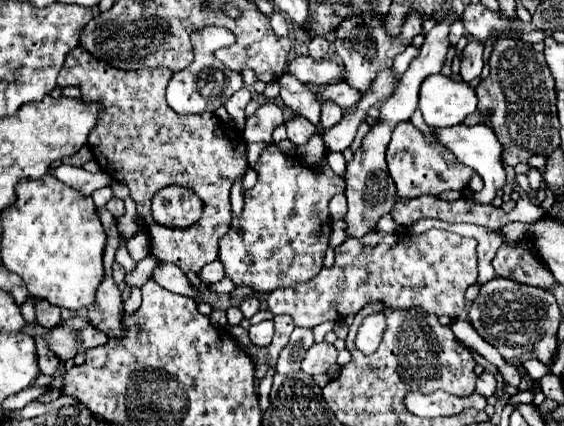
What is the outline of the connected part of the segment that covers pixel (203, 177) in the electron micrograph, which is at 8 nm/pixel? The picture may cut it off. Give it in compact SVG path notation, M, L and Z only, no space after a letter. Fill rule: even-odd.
M76 47L68 55L68 61L64 61L58 85L78 85L84 101L102 103L104 109L100 111L96 127L90 131L88 147L104 173L128 185L130 197L144 217L150 253L160 263L178 265L184 273L200 273L206 263L218 259L218 241L230 231L230 189L232 183L242 179L248 171L246 141L232 125L222 123L214 113L178 115L164 97L170 77L172 73L168 69L128 73ZM168 185L184 185L202 199L204 213L198 223L186 229L166 229L152 219L152 197Z

